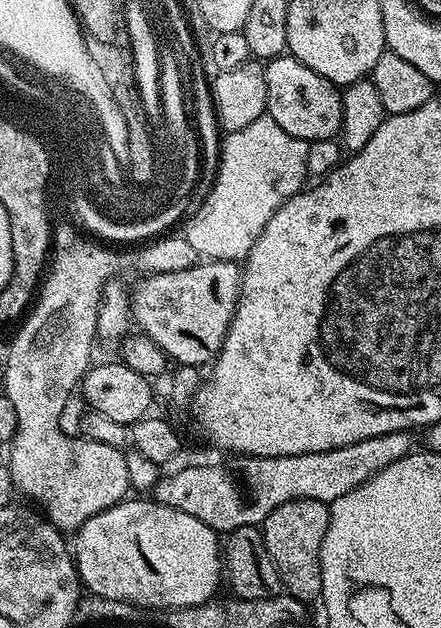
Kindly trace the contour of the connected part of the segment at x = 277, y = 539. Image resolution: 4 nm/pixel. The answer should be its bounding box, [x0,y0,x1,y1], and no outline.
[262,499,329,603]

